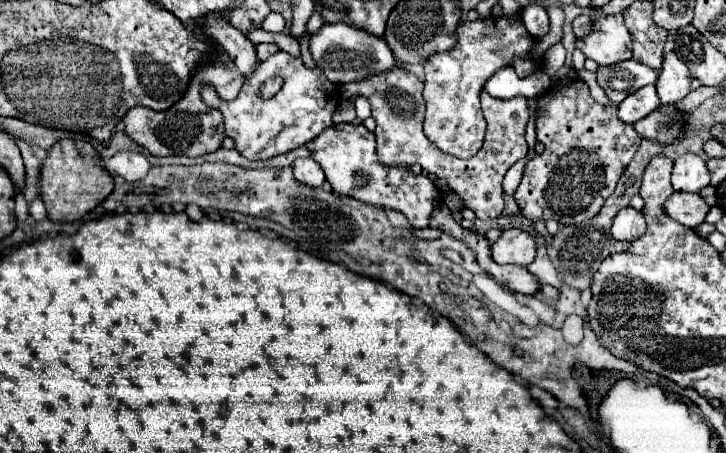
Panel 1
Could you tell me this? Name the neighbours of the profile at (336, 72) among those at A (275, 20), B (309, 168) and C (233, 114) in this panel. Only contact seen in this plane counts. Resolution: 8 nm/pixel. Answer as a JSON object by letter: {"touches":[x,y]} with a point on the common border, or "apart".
{"A":"apart","B":"apart","C":{"touches":[326,77]}}

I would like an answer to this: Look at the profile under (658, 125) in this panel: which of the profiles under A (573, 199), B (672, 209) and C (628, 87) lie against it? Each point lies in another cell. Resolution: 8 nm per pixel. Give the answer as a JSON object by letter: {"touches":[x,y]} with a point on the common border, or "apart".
{"A":{"touches":[637,132]},"B":"apart","C":"apart"}

